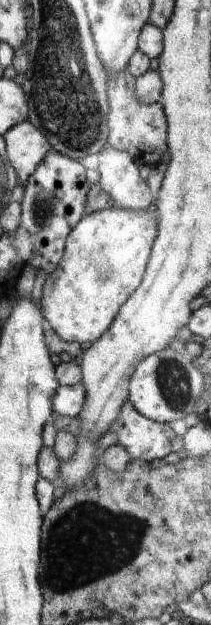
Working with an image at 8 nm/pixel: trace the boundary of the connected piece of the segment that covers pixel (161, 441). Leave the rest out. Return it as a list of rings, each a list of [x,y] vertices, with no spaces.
[[[129,400],[122,405],[119,417],[114,421],[114,424],[111,424],[110,431],[117,432],[118,443],[130,453],[132,459],[140,459],[146,463],[164,459],[170,452],[182,452],[184,449],[182,436],[175,433],[169,424],[159,423],[142,416]]]

